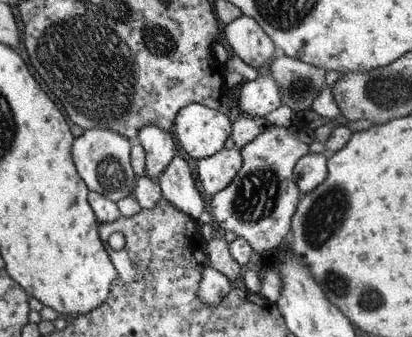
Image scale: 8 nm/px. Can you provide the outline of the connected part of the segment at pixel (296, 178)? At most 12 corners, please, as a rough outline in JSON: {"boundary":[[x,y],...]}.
{"boundary":[[325,153],[305,154],[294,166],[301,195],[326,178]]}

